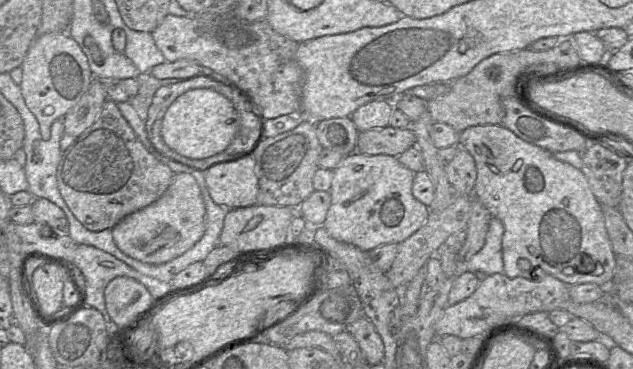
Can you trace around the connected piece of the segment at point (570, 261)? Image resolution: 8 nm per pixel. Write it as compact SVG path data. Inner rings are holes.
M502 125L469 127L460 133L459 146L475 161L477 177L474 196L490 211L493 218L503 223L505 275L528 280L553 276L567 285L594 283L606 287L612 282L616 255L607 233L601 204L591 191L582 170L557 160L553 153L525 142ZM583 256L588 256L594 262L594 270L590 273L578 271Z

